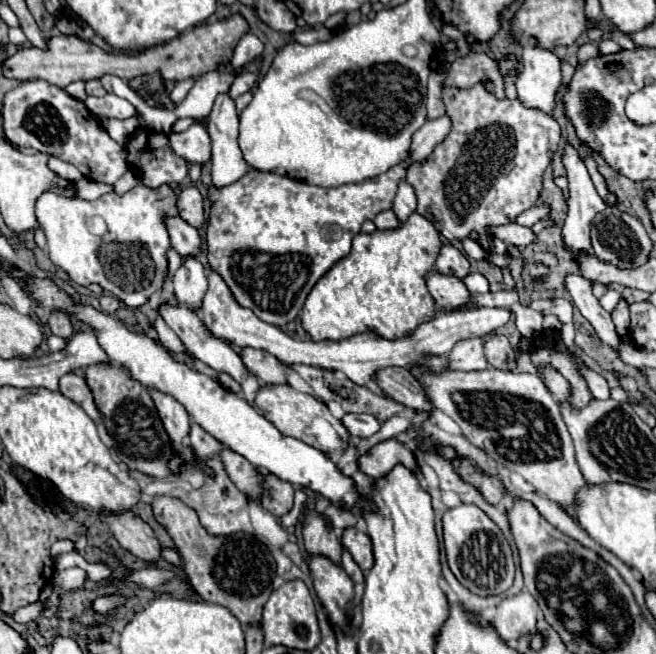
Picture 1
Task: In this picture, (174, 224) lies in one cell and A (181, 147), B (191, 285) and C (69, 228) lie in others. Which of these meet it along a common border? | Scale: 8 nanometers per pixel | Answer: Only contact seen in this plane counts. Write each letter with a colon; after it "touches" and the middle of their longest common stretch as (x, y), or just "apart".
A: apart
B: touches (188, 254)
C: touches (167, 229)

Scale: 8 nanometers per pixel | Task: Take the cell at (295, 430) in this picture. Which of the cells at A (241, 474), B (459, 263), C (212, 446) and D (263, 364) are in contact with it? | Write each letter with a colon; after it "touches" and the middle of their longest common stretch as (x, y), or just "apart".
A: apart
B: apart
C: apart
D: touches (274, 383)

